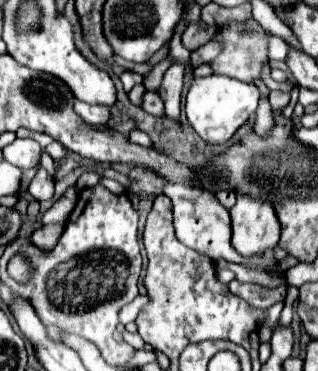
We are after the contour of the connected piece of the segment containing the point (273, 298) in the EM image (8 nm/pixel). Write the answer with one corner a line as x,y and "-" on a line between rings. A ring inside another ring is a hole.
239,280
229,282
229,290
231,290
235,296
243,298
245,302
249,302
249,304
255,306
255,308
265,308
265,310
267,310
269,306
273,306
275,302
285,300
287,287
288,285
284,284
277,288
263,288
263,286
259,286
259,284
243,284
243,282
239,282

